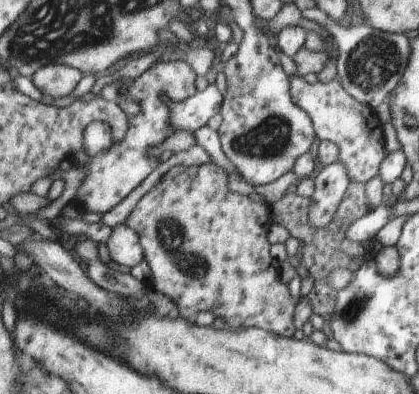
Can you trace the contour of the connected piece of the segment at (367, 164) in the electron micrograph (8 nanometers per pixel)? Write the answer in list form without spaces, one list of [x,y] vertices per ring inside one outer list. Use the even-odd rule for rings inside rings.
[[[296,74],[290,75],[289,95],[292,101],[313,119],[318,140],[330,141],[337,146],[336,162],[340,161],[346,167],[350,183],[364,184],[378,174],[380,164],[385,158],[382,128],[372,110],[364,104],[358,104],[358,101],[340,86],[337,78],[326,84],[316,81],[311,85]]]

